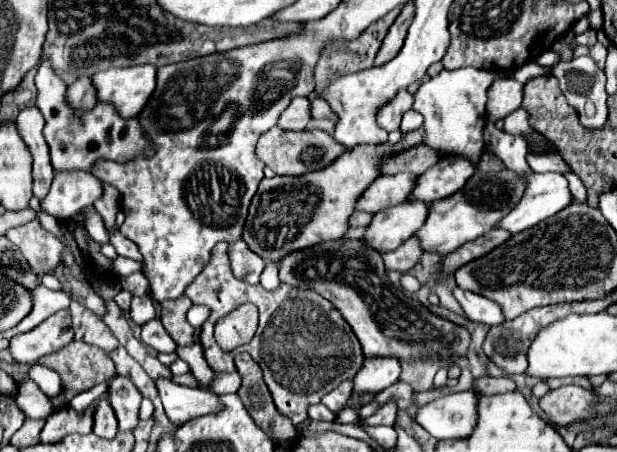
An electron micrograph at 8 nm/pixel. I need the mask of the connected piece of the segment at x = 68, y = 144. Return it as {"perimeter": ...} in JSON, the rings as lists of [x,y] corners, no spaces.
{"perimeter":[[[42,58],[38,74],[38,110],[42,112],[46,126],[44,138],[50,146],[54,170],[90,170],[98,158],[108,158],[114,162],[128,162],[136,154],[152,154],[152,142],[142,134],[142,126],[136,118],[120,118],[110,104],[96,104],[90,112],[76,114],[66,106],[64,82],[54,74],[50,60]]]}

